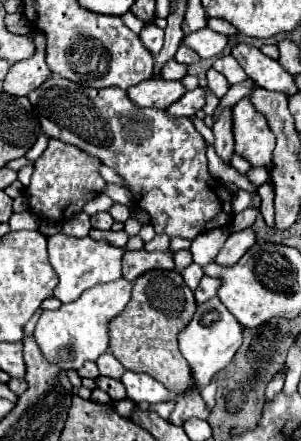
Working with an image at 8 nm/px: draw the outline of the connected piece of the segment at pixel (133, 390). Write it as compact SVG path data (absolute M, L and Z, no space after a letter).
M126 371L120 379L126 387L126 393L128 397L134 401L134 403L150 403L150 405L156 405L156 403L162 403L162 401L176 401L178 397L186 395L186 393L174 393L166 387L162 387L162 383L158 383L156 379L152 379L150 375L146 373L132 373L132 371Z

